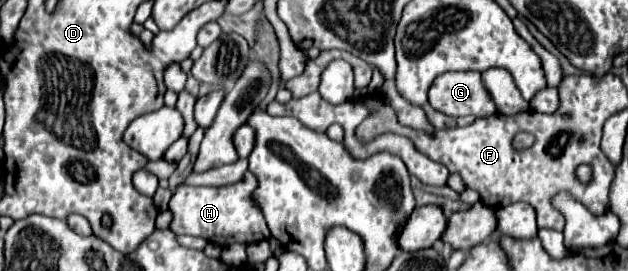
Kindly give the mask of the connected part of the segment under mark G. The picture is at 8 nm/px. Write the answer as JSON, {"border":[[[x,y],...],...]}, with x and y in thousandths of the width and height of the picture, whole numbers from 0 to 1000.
{"border":[[[709,266],[702,273],[682,339],[682,376],[693,399],[702,406],[705,421],[715,428],[782,428],[791,413],[791,391],[785,384],[782,347],[775,339],[769,295],[766,295],[766,266]]]}

